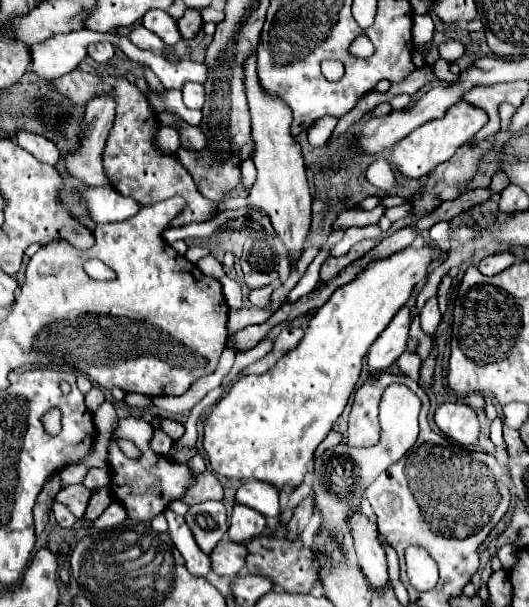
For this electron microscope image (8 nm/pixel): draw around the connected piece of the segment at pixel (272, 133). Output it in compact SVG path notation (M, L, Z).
M256 54L248 56L246 60L246 96L250 104L250 116L252 116L252 138L256 144L254 164L258 170L256 184L252 192L246 198L244 206L260 206L270 216L270 222L280 236L290 264L296 264L304 252L304 240L310 230L312 220L312 194L306 178L306 168L300 152L300 144L290 134L292 124L292 112L290 108L276 96L270 96L260 88L260 82L256 80Z

